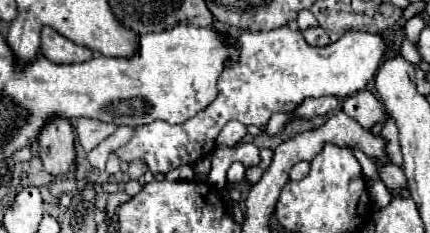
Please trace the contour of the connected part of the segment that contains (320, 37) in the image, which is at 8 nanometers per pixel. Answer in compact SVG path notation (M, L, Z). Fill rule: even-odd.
M320 26L316 28L308 28L302 32L304 34L304 40L310 44L310 46L328 46L330 44L330 38L328 38L328 32Z

